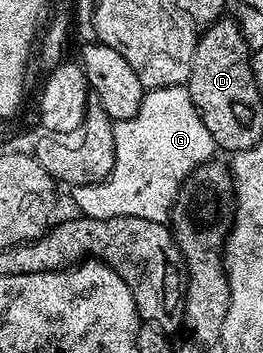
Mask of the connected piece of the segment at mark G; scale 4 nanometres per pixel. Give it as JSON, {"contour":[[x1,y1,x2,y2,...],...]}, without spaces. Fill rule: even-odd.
{"contour":[[186,86,152,87,144,94,137,113,112,124,114,165,101,182,74,184,71,197,91,219,135,216,162,222,176,206,179,188,217,148,205,121,197,113]]}

